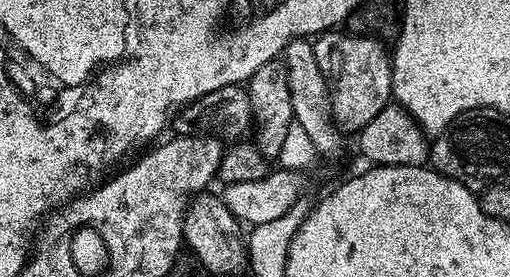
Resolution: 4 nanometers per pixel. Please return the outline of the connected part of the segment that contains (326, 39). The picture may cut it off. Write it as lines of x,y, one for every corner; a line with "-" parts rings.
329,31
315,38
314,58
318,61
318,67
322,67
322,75
328,84
328,94
332,100
332,118
345,134
359,134
360,130
366,127
366,123
370,123
370,119
374,119
374,115
378,115
378,111
385,109
393,100
392,59
389,50
384,50
384,45
383,40
347,31

